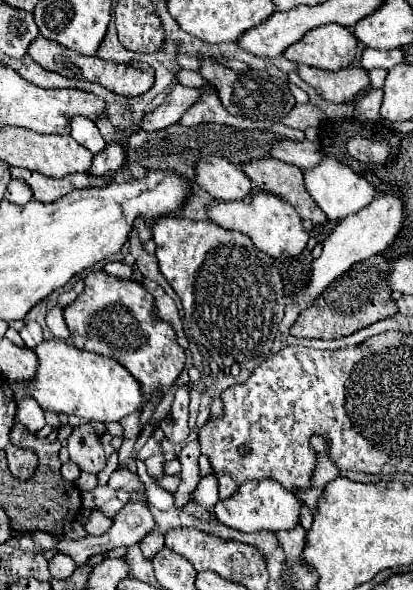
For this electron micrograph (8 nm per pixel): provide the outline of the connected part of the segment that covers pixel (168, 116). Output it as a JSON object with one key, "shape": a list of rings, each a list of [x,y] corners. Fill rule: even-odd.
{"shape":[[[175,85],[173,91],[165,97],[165,103],[159,105],[155,111],[149,111],[141,119],[141,129],[143,131],[159,131],[165,129],[173,123],[177,123],[183,113],[199,99],[199,91],[183,85]]]}

